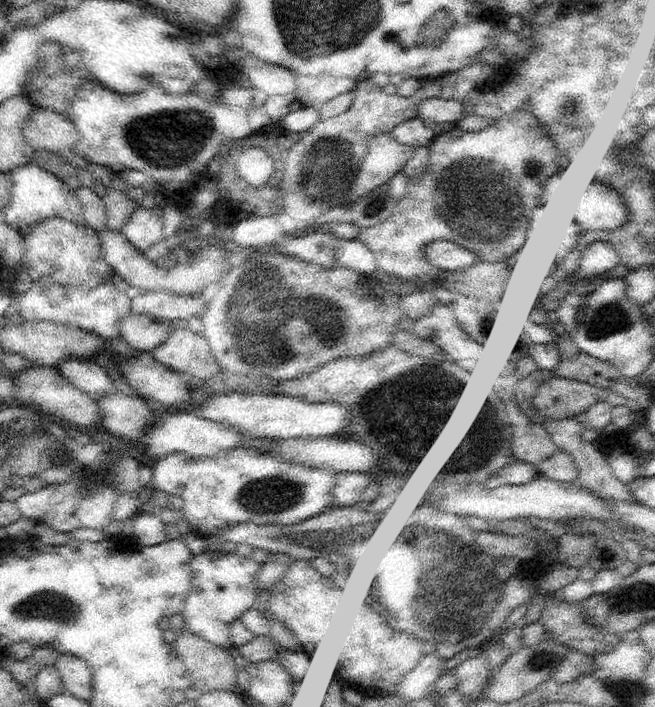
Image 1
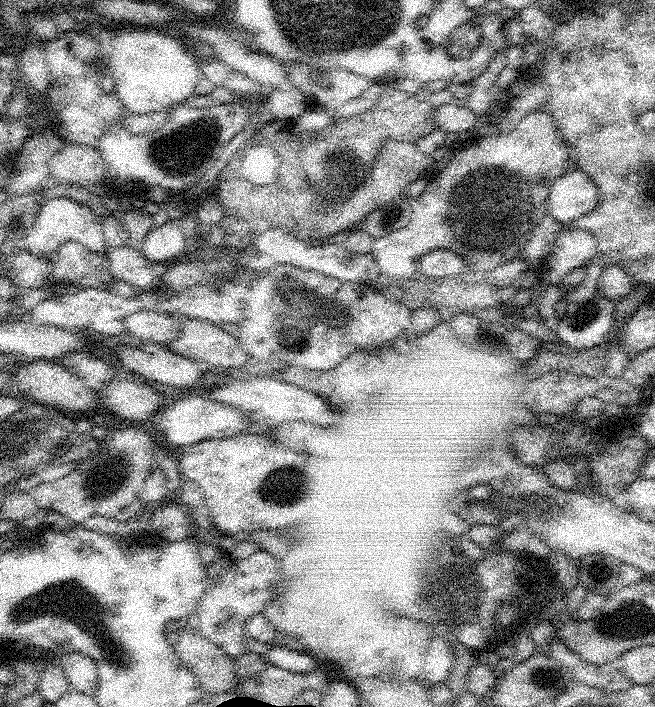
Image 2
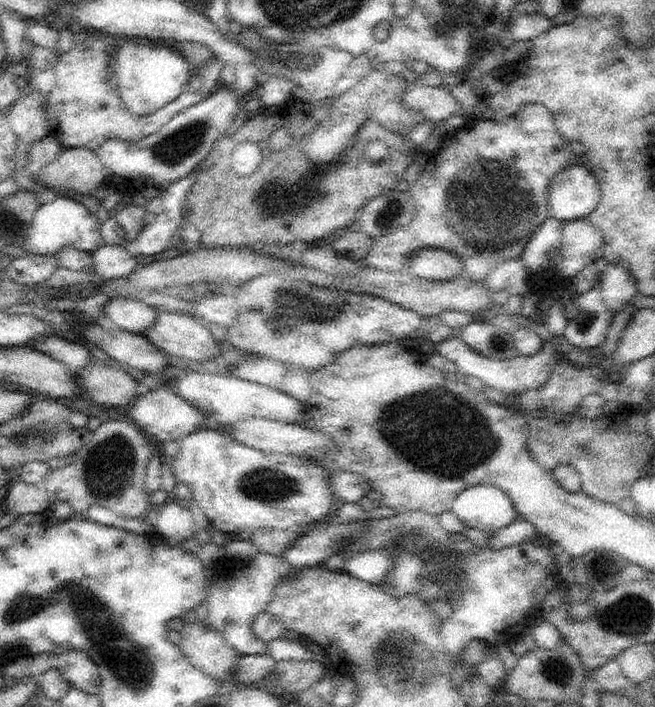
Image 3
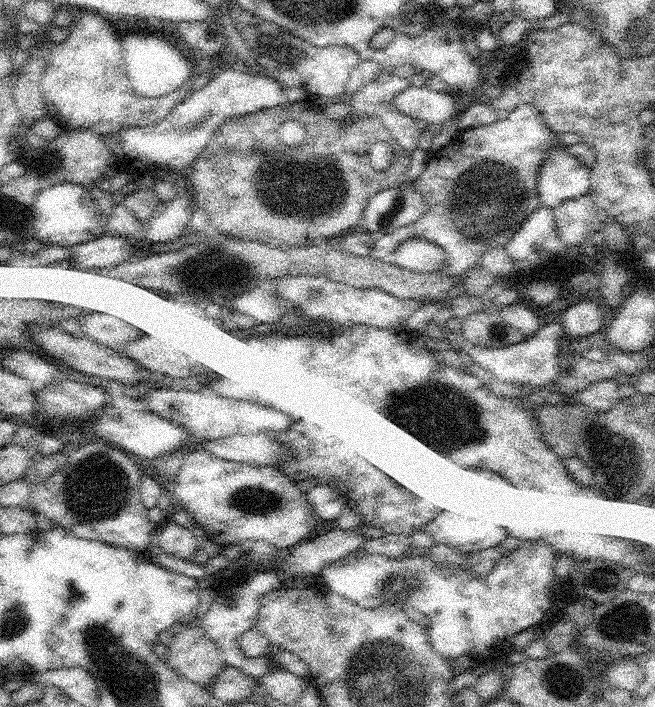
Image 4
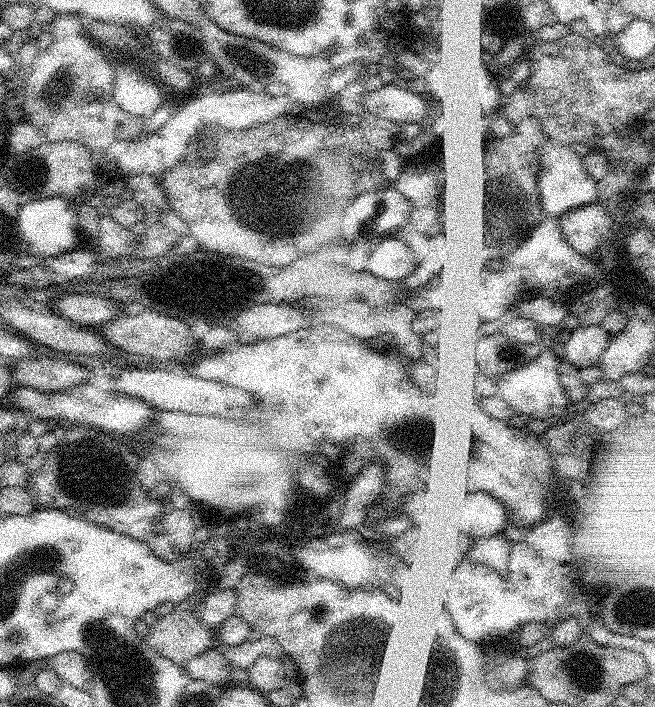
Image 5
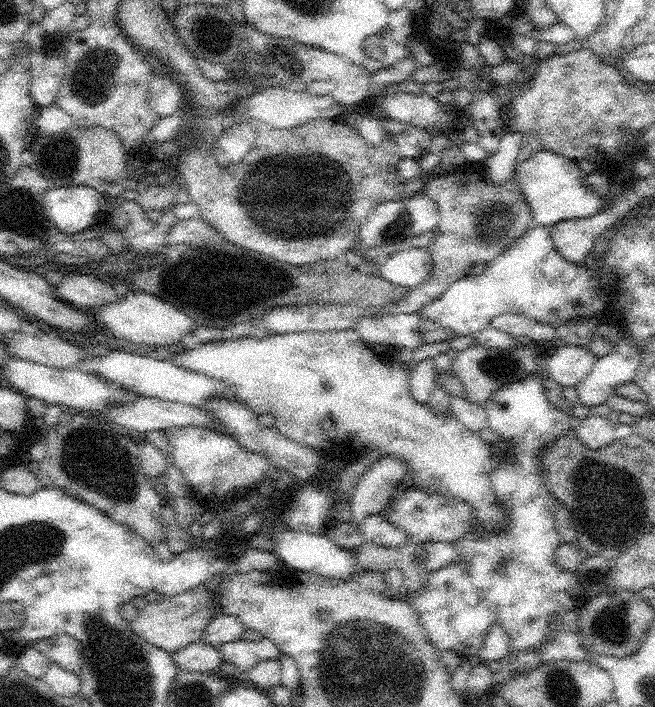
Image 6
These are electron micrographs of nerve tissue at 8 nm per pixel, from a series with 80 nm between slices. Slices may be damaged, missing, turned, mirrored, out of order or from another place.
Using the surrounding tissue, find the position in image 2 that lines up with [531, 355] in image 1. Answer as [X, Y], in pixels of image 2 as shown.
[511, 348]

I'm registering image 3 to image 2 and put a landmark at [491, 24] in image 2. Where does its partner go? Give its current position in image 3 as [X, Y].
[479, 11]

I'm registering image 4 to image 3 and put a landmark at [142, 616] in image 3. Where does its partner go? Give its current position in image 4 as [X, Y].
[139, 631]

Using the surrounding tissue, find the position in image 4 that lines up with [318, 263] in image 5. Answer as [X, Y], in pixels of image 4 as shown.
[332, 253]

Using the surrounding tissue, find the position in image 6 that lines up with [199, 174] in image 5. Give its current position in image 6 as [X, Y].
[223, 167]

